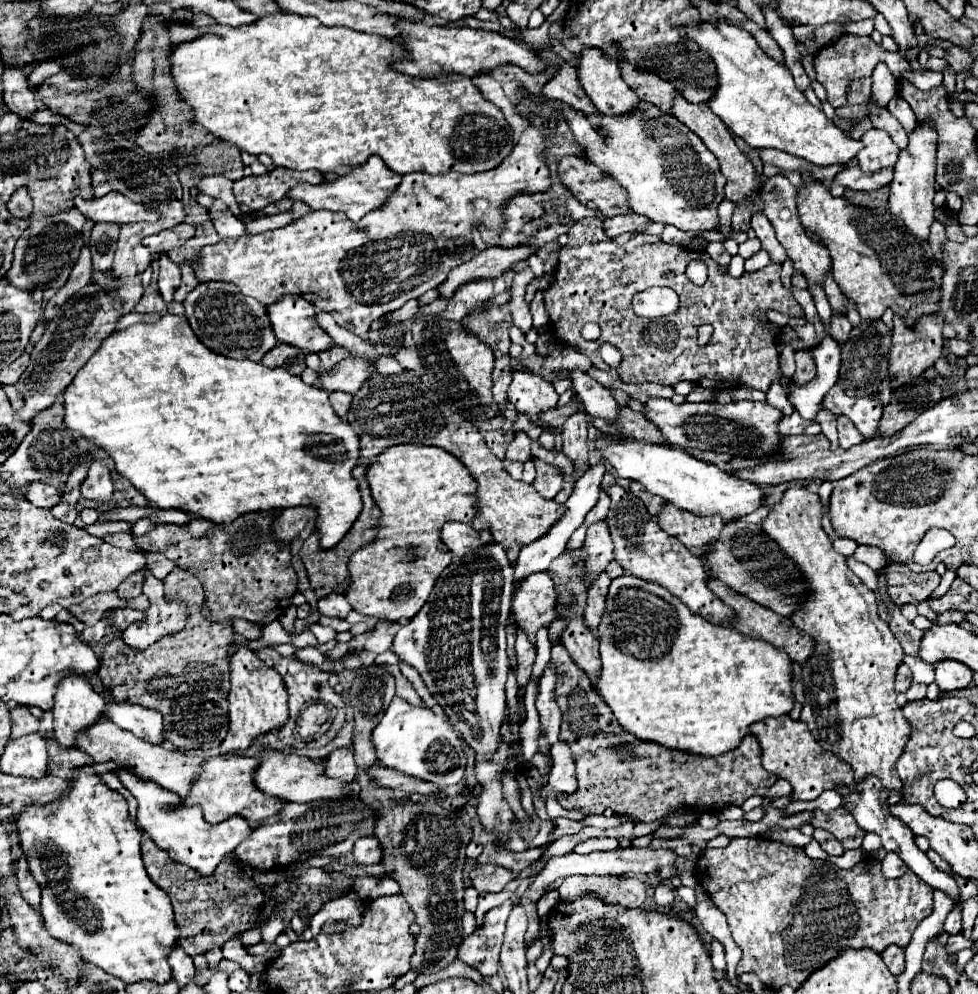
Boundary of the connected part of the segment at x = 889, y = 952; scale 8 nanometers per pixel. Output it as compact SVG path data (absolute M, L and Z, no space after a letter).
M888 945L888 949L884 949L880 955L882 955L882 959L884 959L884 963L888 965L888 969L890 969L892 975L902 973L904 953L902 953L902 949L900 949L898 945Z

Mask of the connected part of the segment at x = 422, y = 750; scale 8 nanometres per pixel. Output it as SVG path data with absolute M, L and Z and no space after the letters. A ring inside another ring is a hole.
M394 697L382 721L372 731L372 745L378 763L400 773L432 781L440 787L456 785L464 777L466 755L462 751L458 731L428 707L412 707L404 699Z

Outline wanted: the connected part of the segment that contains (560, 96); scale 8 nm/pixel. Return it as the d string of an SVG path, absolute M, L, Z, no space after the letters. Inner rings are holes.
M566 61L560 63L556 75L542 87L542 95L548 99L562 101L572 109L590 113L590 117L594 117L594 113L598 113L594 109L594 105L586 99L586 93L582 93L582 87L578 85L578 79L576 79L576 69L570 67Z

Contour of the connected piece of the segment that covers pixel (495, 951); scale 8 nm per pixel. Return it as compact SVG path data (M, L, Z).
M510 899L504 901L504 905L490 909L484 915L484 923L476 927L476 931L468 935L458 947L458 959L474 967L484 977L492 977L498 971L504 923L510 911L512 911Z

